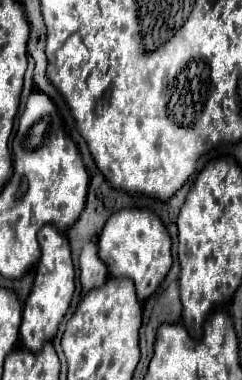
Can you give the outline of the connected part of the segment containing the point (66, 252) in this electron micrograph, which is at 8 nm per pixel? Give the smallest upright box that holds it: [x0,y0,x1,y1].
[19,224,75,350]

